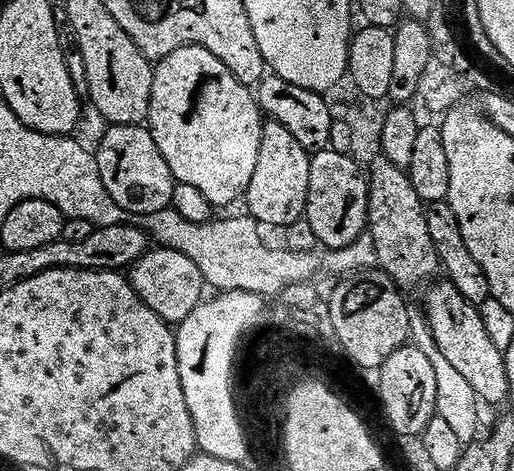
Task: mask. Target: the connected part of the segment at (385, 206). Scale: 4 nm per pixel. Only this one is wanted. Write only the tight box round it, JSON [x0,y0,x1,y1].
[367,156,440,289]

